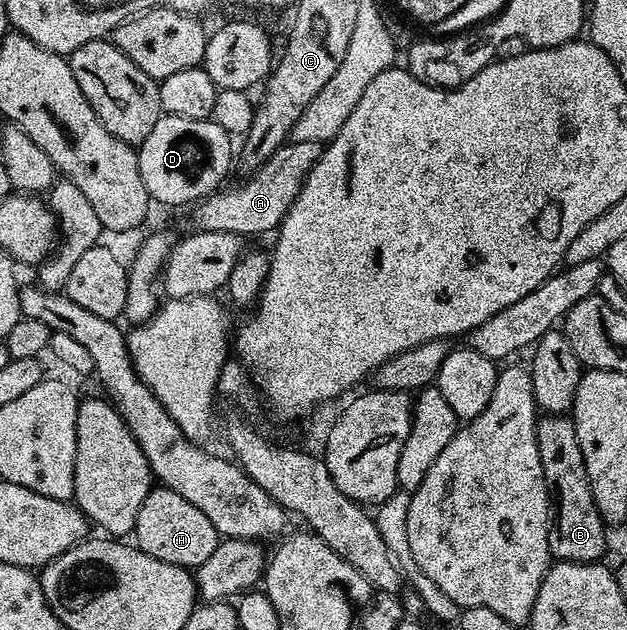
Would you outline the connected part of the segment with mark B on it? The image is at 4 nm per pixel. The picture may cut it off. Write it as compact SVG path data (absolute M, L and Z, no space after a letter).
M563 415L542 416L537 422L537 442L544 481L548 487L550 554L557 561L574 561L584 565L600 562L605 553L607 526L593 502L586 465L572 420Z

